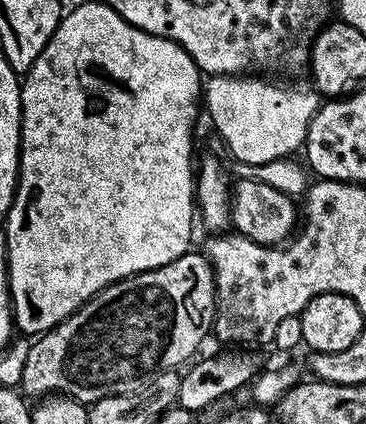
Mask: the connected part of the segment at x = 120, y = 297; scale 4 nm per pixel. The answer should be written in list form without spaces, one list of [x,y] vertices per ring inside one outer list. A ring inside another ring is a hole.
[[[188,253],[177,257],[177,261],[169,261],[169,265],[110,283],[64,323],[32,342],[29,358],[25,360],[22,394],[27,397],[47,397],[52,393],[62,393],[68,399],[90,405],[106,395],[128,395],[142,391],[156,375],[182,368],[196,354],[194,351],[212,330],[215,304],[215,270],[203,253]]]

